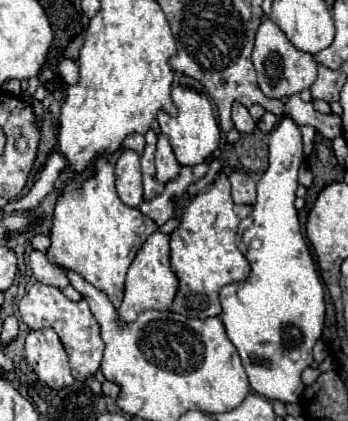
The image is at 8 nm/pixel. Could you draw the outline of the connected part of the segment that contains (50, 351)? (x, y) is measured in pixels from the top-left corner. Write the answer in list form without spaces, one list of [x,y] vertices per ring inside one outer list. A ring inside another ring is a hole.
[[[30,331],[26,337],[26,361],[32,365],[38,379],[52,389],[70,387],[74,383],[68,355],[56,331]]]

